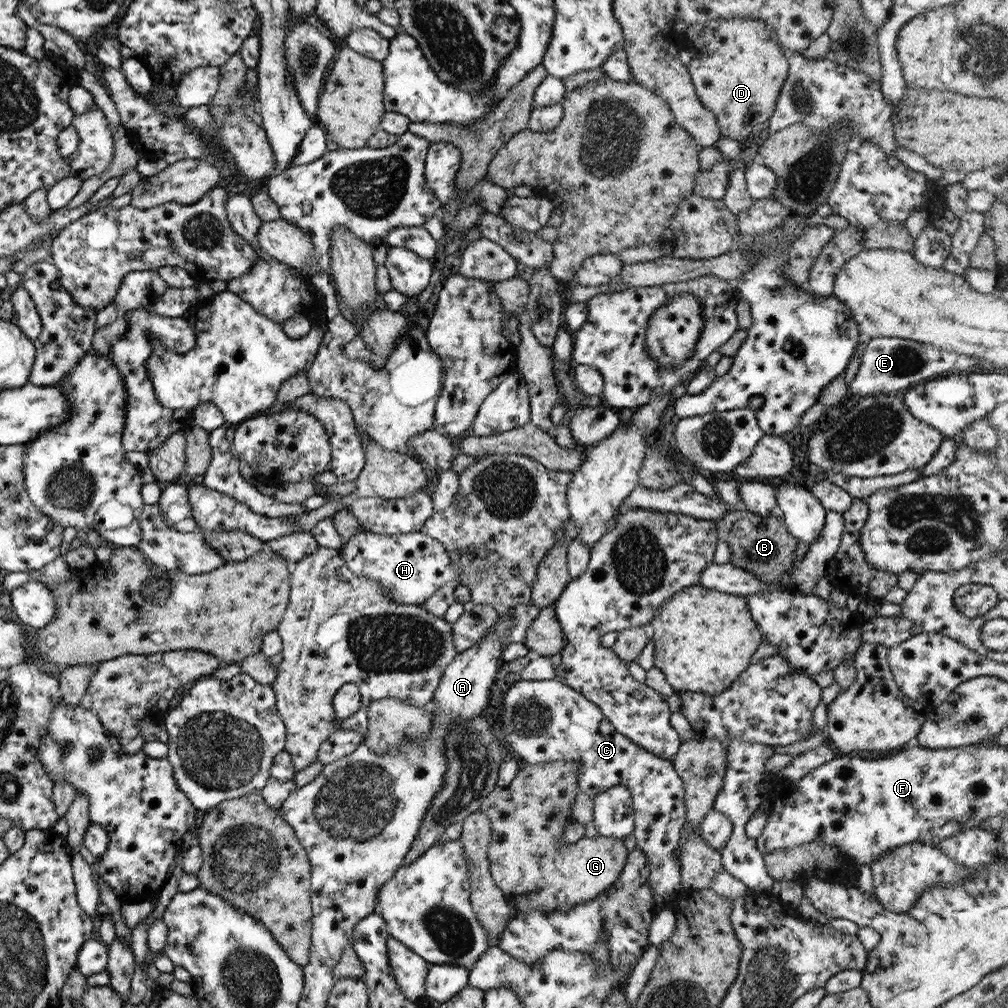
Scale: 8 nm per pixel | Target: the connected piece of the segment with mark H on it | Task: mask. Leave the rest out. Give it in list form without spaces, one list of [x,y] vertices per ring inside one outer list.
[[[362,531],[349,538],[340,552],[352,574],[375,578],[398,604],[423,604],[439,588],[461,584],[459,570],[452,566],[441,542],[421,531],[394,536]]]

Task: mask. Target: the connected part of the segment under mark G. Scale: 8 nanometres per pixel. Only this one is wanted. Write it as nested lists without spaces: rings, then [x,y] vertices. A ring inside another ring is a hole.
[[[574,762],[522,765],[510,786],[495,786],[480,807],[479,811],[488,816],[492,827],[487,852],[492,878],[517,912],[530,909],[569,911],[575,904],[591,901],[605,891],[626,864],[629,850],[622,839],[597,835],[593,838],[584,836],[576,842],[563,842],[563,828],[568,821],[573,821],[571,804],[579,793],[580,774],[580,766]]]

